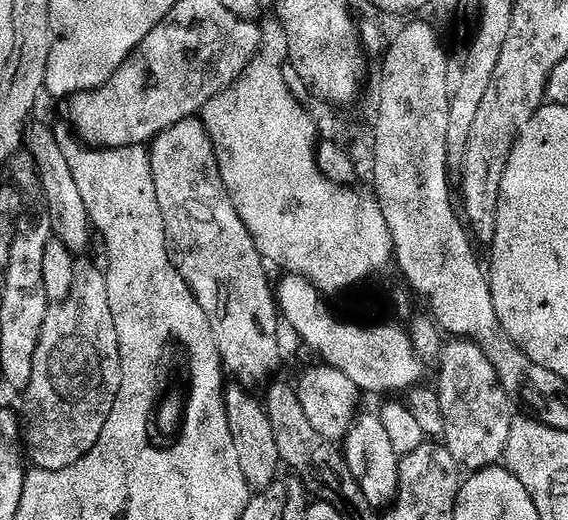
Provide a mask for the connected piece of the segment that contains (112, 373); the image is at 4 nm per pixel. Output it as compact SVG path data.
M79 268L75 272L72 291L68 295L68 299L51 304L50 310L44 315L44 327L40 327L40 343L36 343L36 359L32 359L32 383L28 383L28 387L24 391L23 397L26 398L22 401L22 409L20 408L22 444L25 448L27 458L37 468L47 469L48 471L60 471L64 467L76 463L84 454L92 451L92 447L96 447L96 443L100 439L100 431L104 431L104 423L108 423L108 415L112 415L112 407L116 403L119 367L120 339L116 335L116 323L112 320L112 306L108 303L108 283L106 282L105 272L101 268Z

